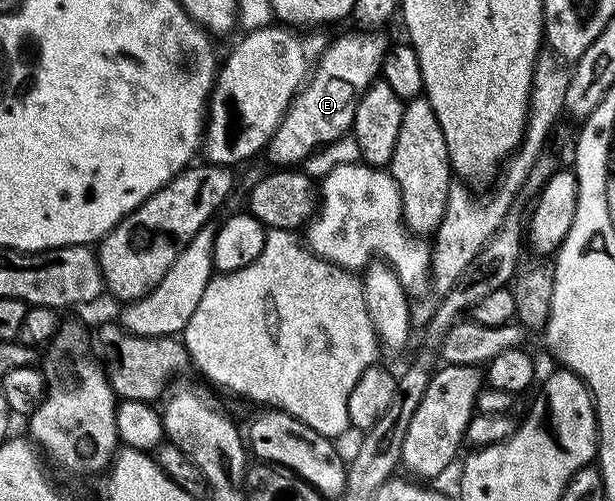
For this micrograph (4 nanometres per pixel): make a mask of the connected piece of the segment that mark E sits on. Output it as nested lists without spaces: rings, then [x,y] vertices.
[[[353,28],[350,34],[341,34],[330,41],[316,59],[304,86],[293,97],[279,128],[271,136],[267,155],[277,168],[293,168],[329,142],[348,135],[353,128],[357,100],[362,90],[378,81],[385,52],[391,45],[373,28]]]

